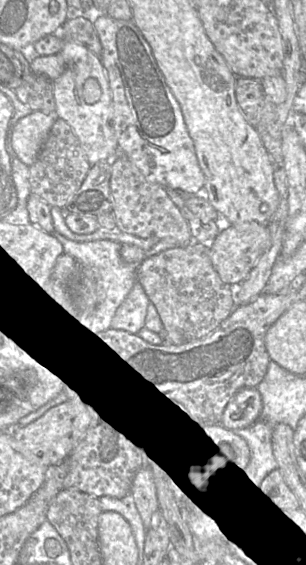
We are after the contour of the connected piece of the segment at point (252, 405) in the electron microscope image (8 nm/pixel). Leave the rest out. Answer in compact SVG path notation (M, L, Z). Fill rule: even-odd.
M242 388L226 405L219 426L226 430L250 427L260 416L262 398L256 388Z

